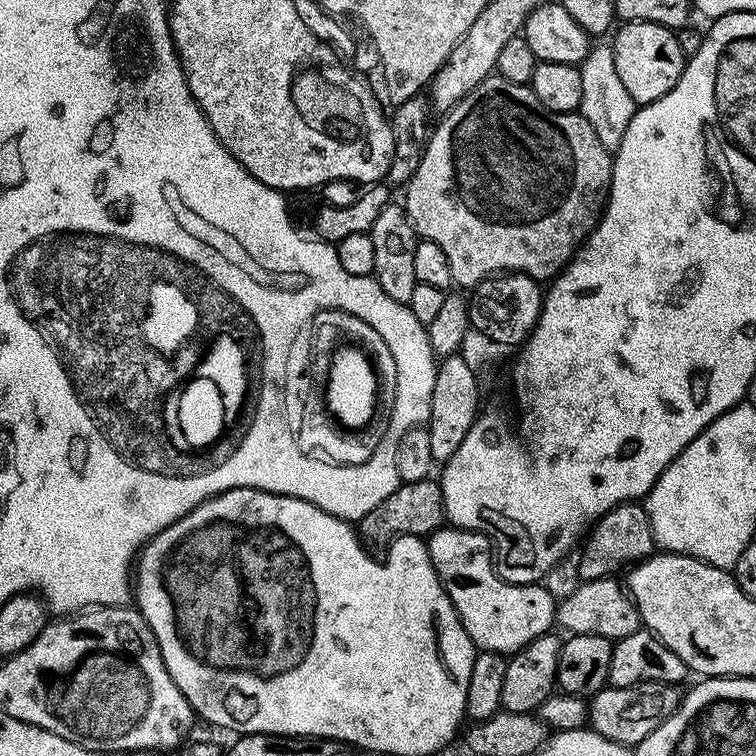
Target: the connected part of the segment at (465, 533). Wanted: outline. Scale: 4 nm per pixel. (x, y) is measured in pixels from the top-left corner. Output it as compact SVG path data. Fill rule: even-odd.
M441 526L427 537L426 543L440 584L477 649L511 654L534 642L534 638L553 631L557 597L552 597L540 582L511 584L502 579L496 571L491 539L484 533Z

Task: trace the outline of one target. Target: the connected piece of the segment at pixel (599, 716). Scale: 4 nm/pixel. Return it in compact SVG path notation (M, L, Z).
M638 683L630 687L609 685L589 699L587 721L593 732L634 748L670 714L674 714L682 700L683 693L674 684Z

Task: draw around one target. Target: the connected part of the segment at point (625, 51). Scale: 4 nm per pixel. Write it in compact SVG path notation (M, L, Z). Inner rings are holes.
M650 22L624 24L615 29L616 37L610 41L614 54L614 67L618 69L618 78L626 86L630 98L634 98L637 106L652 104L661 100L676 85L684 72L686 51L673 29L658 26Z

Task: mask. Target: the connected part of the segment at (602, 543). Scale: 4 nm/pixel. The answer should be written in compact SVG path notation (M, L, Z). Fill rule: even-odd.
M640 502L620 504L608 515L601 516L595 527L591 529L587 540L583 545L583 548L585 547L584 561L580 564L579 579L581 581L602 580L611 577L619 568L627 569L629 566L639 564L641 560L648 559L658 548L650 526L648 511Z

